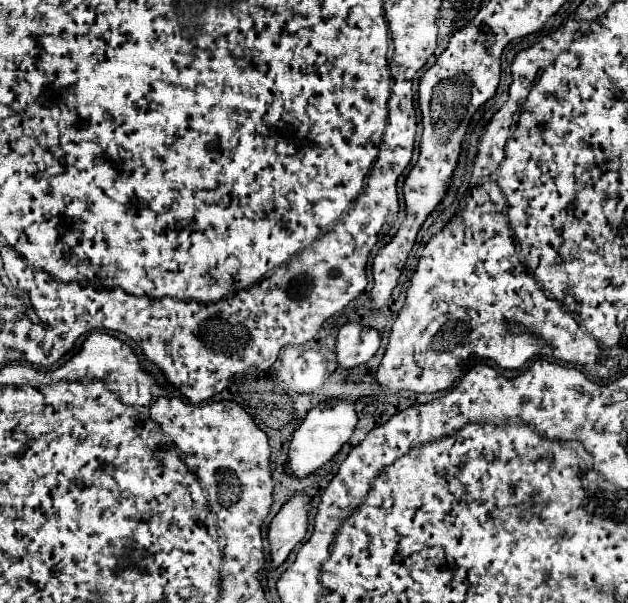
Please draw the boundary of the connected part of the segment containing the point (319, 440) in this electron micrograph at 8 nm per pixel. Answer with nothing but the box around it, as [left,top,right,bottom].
[285,400,357,480]

